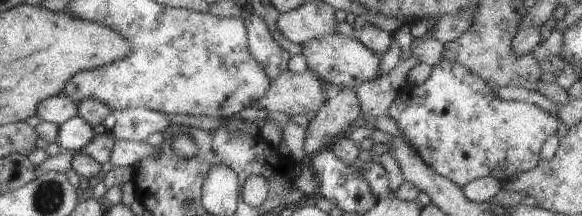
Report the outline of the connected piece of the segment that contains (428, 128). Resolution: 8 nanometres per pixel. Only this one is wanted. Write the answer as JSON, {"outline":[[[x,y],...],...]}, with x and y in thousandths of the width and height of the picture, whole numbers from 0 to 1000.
{"outline":[[[761,264],[751,301],[734,324],[722,389],[694,398],[672,477],[665,537],[682,569],[692,639],[747,801],[773,829],[789,866],[837,815],[851,815],[866,843],[887,801],[919,782],[928,750],[930,681],[957,611],[962,574],[957,542],[926,491],[892,463],[857,458],[852,417],[838,380],[813,347],[796,301]]]}

